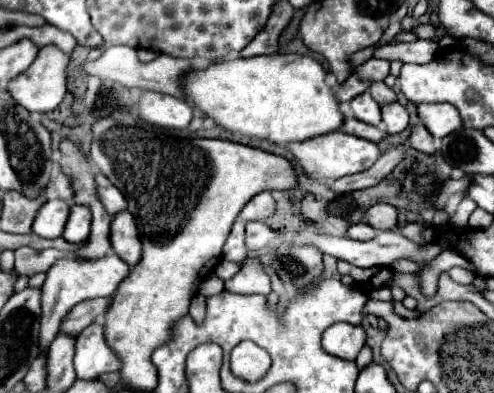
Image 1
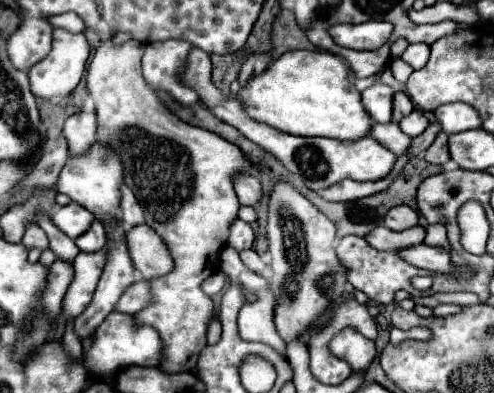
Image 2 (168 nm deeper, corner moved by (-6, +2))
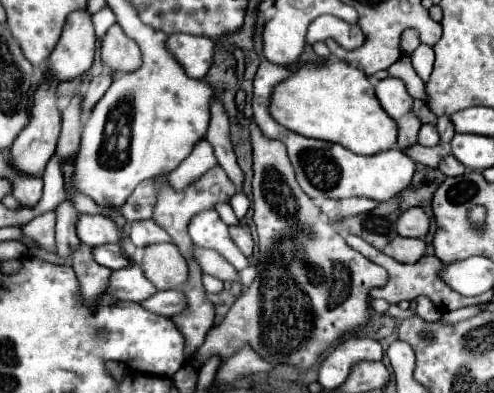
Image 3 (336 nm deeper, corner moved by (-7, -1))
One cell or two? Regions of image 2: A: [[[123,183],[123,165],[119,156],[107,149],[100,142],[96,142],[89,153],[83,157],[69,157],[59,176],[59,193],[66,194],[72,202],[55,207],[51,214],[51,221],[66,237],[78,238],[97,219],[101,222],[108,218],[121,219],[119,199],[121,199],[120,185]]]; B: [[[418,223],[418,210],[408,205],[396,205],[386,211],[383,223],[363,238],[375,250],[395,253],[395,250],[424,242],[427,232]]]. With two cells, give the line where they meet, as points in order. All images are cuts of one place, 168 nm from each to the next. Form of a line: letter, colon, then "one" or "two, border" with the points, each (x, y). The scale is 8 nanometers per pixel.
A: two, border (72, 201), (77, 201), (83, 205), (95, 218)
B: two, border (381, 224), (395, 230), (417, 225)

